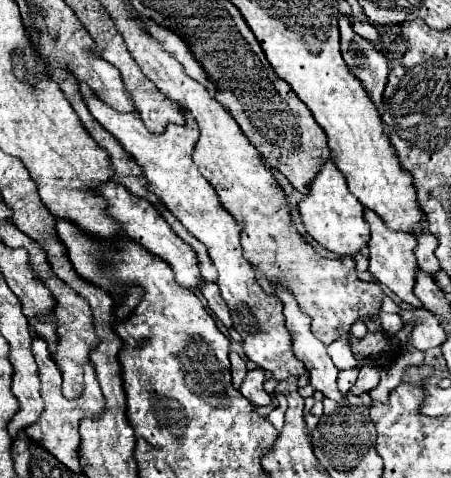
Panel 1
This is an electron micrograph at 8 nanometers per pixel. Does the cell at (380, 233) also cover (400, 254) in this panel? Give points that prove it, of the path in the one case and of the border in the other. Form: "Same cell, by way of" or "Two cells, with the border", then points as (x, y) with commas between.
Same cell, by way of (392, 239)

